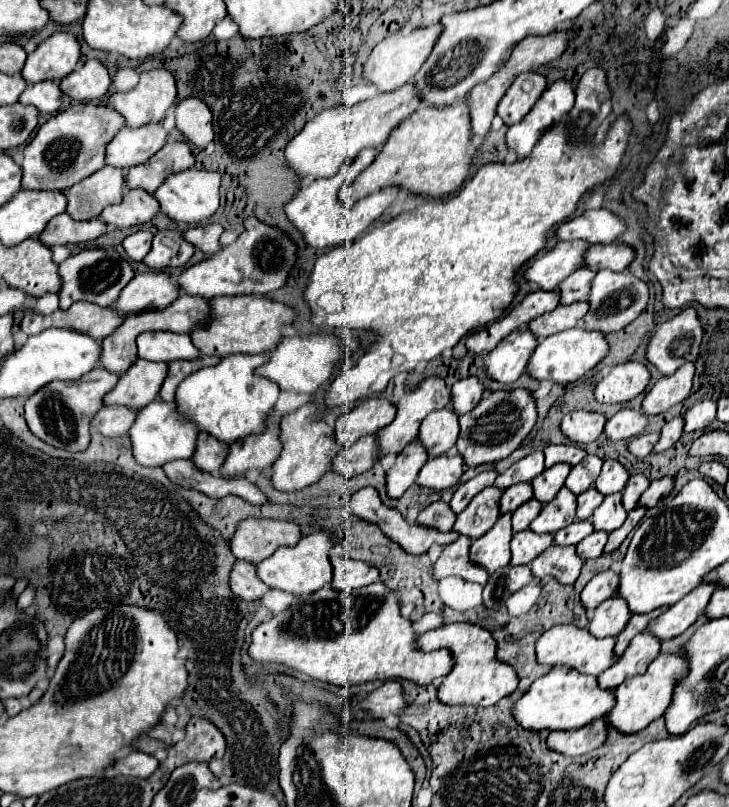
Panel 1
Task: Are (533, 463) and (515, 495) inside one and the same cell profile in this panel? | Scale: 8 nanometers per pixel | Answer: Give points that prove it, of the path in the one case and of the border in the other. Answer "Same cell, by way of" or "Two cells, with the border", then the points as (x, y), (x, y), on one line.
Two cells, with the border (505, 489), (510, 488), (510, 486), (521, 484), (522, 482), (532, 483)

